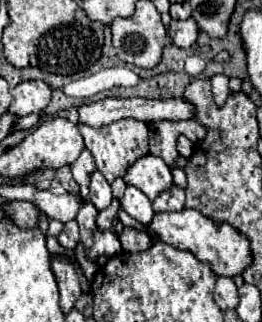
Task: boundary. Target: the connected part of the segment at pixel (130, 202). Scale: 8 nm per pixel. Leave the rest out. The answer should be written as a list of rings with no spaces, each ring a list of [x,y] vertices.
[[[127,186],[125,196],[121,198],[121,206],[123,210],[135,218],[141,224],[149,224],[153,220],[153,208],[151,208],[151,200],[135,186]]]

